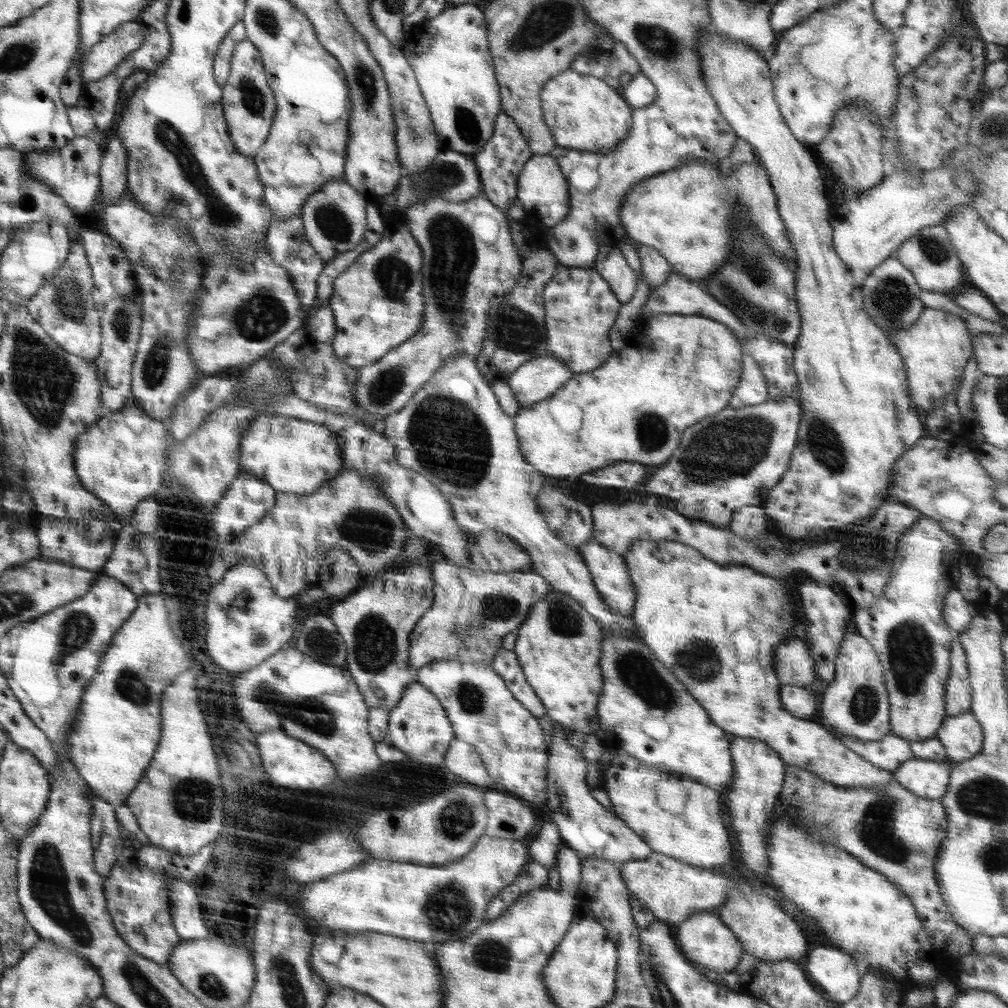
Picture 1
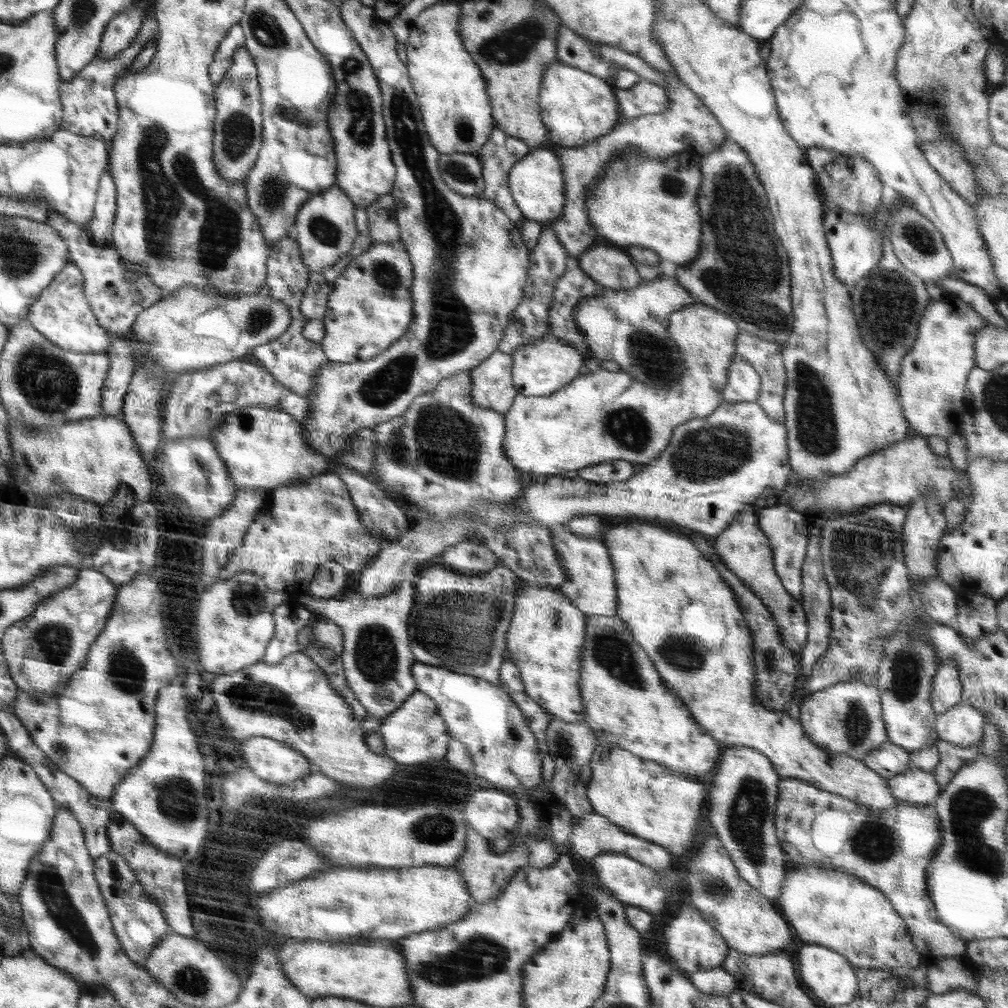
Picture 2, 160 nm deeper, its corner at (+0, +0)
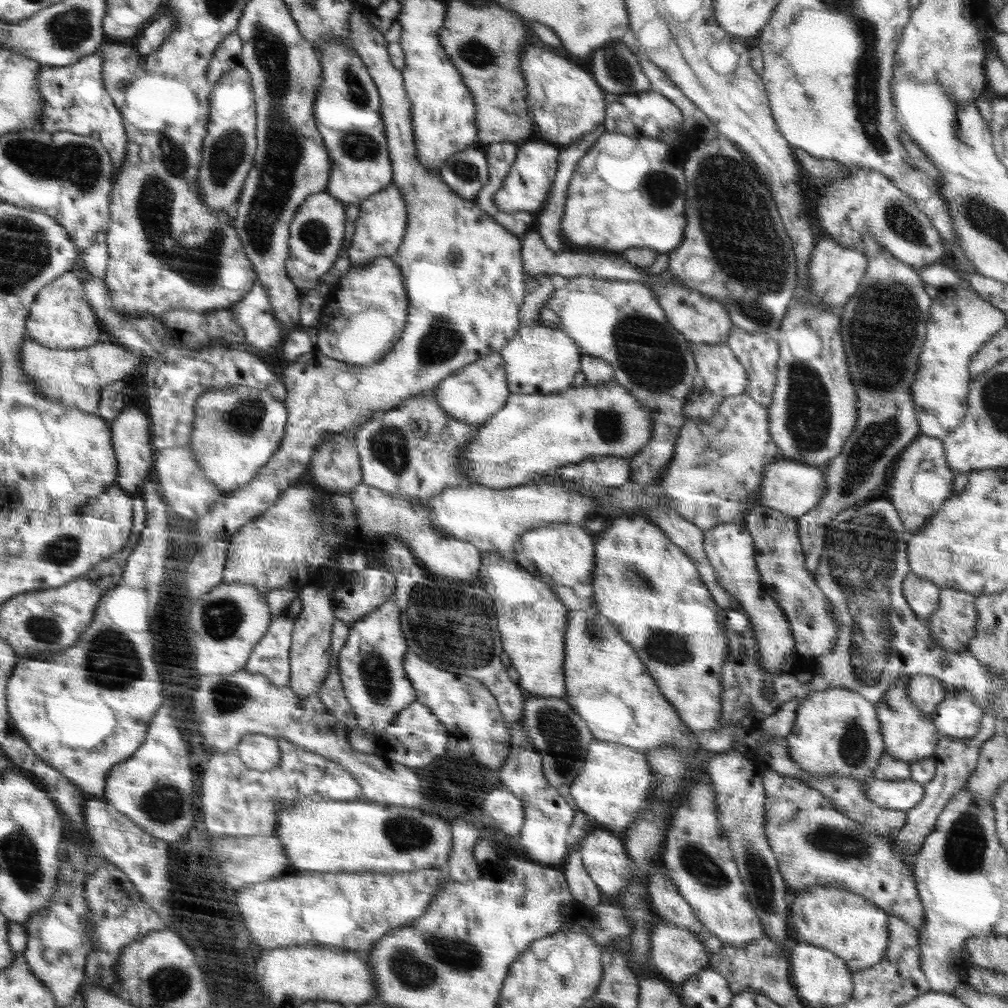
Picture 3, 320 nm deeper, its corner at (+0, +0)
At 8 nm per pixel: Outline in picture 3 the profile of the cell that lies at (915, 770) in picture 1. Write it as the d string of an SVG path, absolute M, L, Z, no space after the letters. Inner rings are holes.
M911 778L890 781L870 779L865 788L865 796L874 804L902 811L914 808L924 793L924 787Z

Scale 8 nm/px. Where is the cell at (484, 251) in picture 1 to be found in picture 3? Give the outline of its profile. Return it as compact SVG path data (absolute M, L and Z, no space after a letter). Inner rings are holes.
M357 1L353 5L353 14L350 16L350 21L348 21L349 27L349 39L352 43L352 48L354 48L360 60L366 65L369 75L372 77L373 83L377 86L380 98L381 98L381 115L382 120L385 124L385 133L387 136L387 145L389 150L389 158L392 163L393 181L397 184L399 191L403 194L403 199L406 201L407 206L407 227L404 238L401 240L401 245L399 251L396 254L396 263L401 268L401 274L403 275L403 283L405 284L405 289L409 297L409 315L407 316L407 323L398 339L398 342L392 347L392 350L386 354L386 357L382 361L376 362L368 367L350 367L343 363L342 361L333 360L328 356L323 356L318 350L312 350L307 352L303 356L300 356L299 360L292 364L289 368L286 368L284 372L285 376L285 386L288 396L286 396L286 402L284 406L287 408L287 424L286 424L286 434L282 438L281 443L278 445L278 450L273 452L270 460L261 466L258 470L258 474L249 482L241 486L238 491L234 493L225 494L221 500L213 507L210 508L208 514L198 517L196 521L196 530L193 531L194 542L197 549L201 547L204 543L214 543L215 540L220 540L223 536L233 536L239 528L242 528L245 524L258 518L267 508L274 505L274 502L279 498L280 492L285 490L285 488L291 487L292 485L298 483L298 479L302 476L302 473L309 467L309 462L314 451L328 439L331 439L334 434L354 434L361 429L361 426L370 422L370 420L377 417L377 414L382 414L390 410L398 408L402 405L402 400L408 400L410 398L418 397L422 392L433 392L442 384L442 380L446 379L446 376L451 376L454 372L473 364L473 362L478 361L480 358L489 356L492 352L500 352L502 347L511 339L516 336L519 329L518 313L523 305L523 298L526 294L525 291L525 270L522 262L521 248L522 243L520 237L513 234L510 230L506 230L501 224L498 224L490 214L484 212L484 209L480 208L473 200L466 200L461 196L458 196L447 184L442 182L439 177L438 172L428 172L427 168L424 168L420 163L418 163L418 152L415 147L415 140L413 135L413 124L411 121L411 104L407 97L407 92L404 88L404 81L402 76L402 71L396 69L394 65L390 62L390 57L388 56L387 44L384 41L384 32L376 30L370 25L370 19L368 19L369 8L366 4Z

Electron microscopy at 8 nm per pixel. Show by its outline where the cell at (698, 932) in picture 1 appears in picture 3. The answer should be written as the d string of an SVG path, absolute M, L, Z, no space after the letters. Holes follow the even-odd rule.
M657 922L650 937L650 952L654 964L654 972L672 986L680 987L691 975L696 975L706 968L710 962L710 952L697 936L685 926Z

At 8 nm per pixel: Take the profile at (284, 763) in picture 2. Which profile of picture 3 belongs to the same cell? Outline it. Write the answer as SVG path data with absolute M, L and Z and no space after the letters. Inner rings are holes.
M260 733L244 735L239 740L235 753L248 768L254 771L265 771L277 767L281 755L275 739Z

